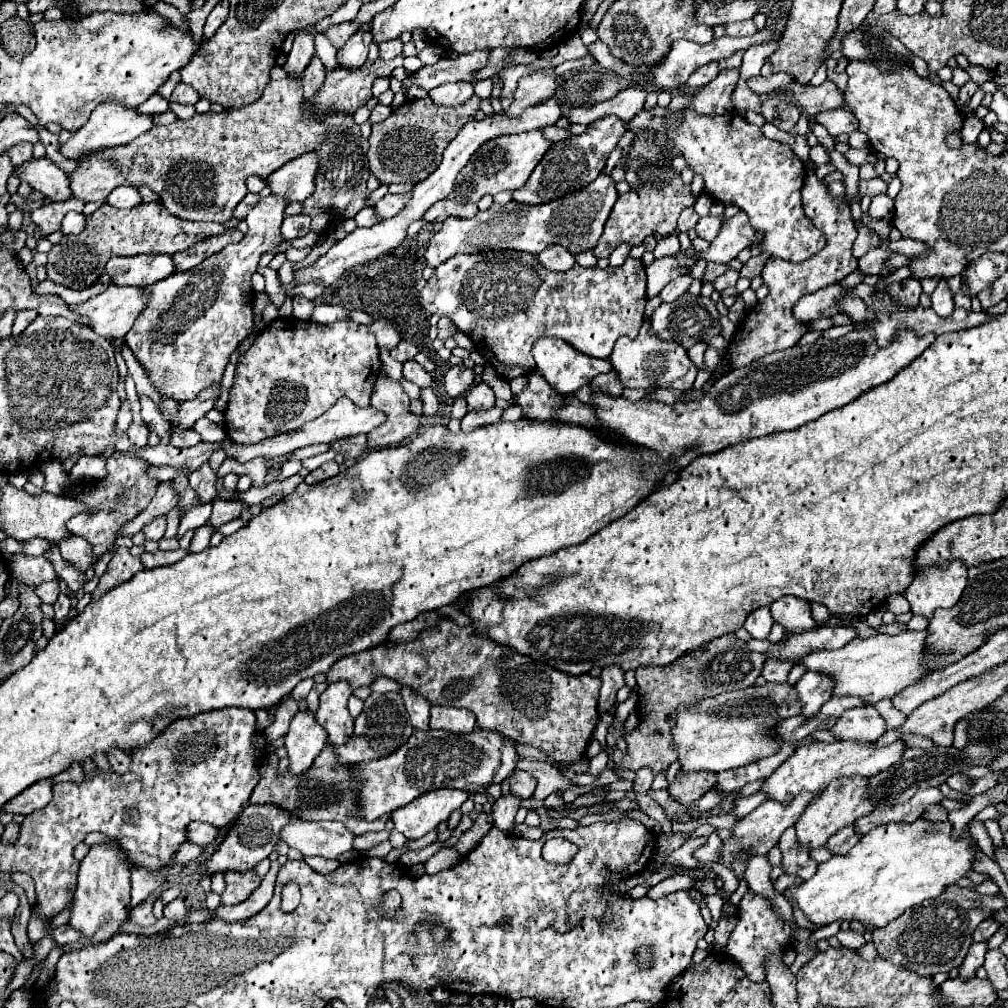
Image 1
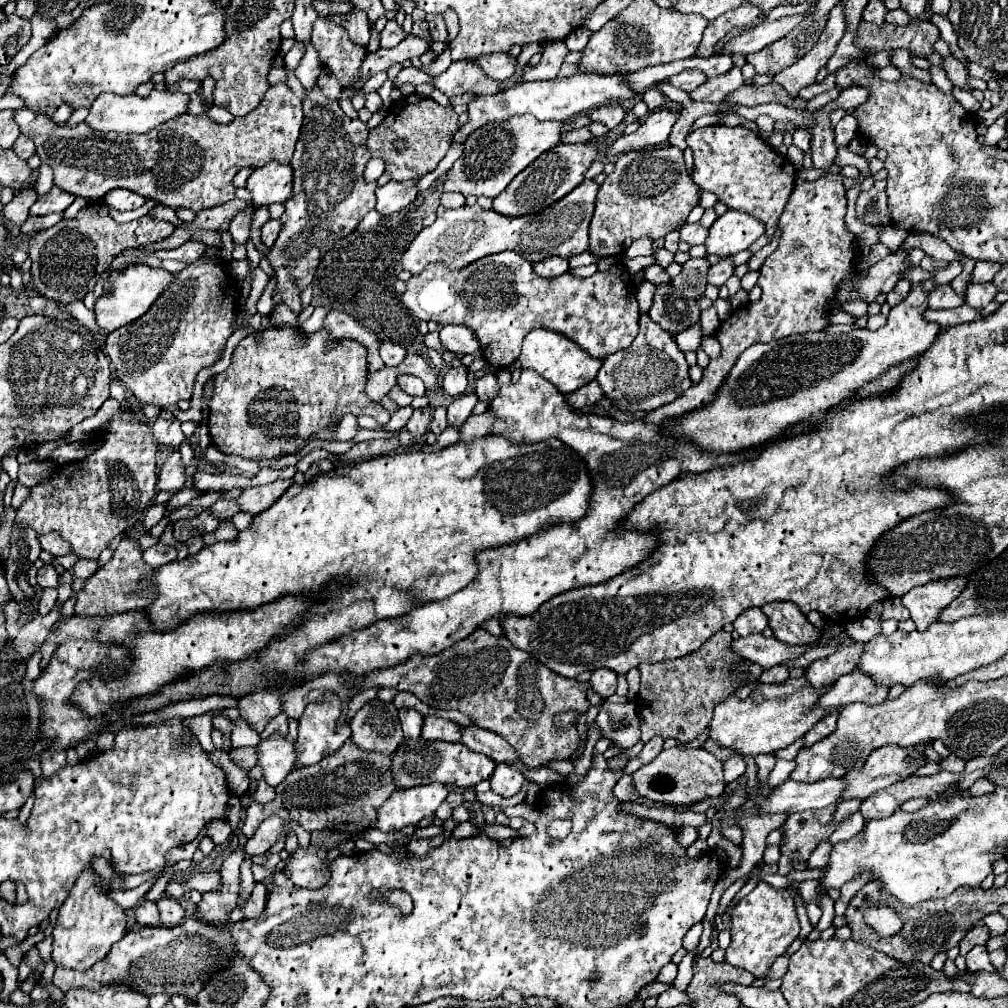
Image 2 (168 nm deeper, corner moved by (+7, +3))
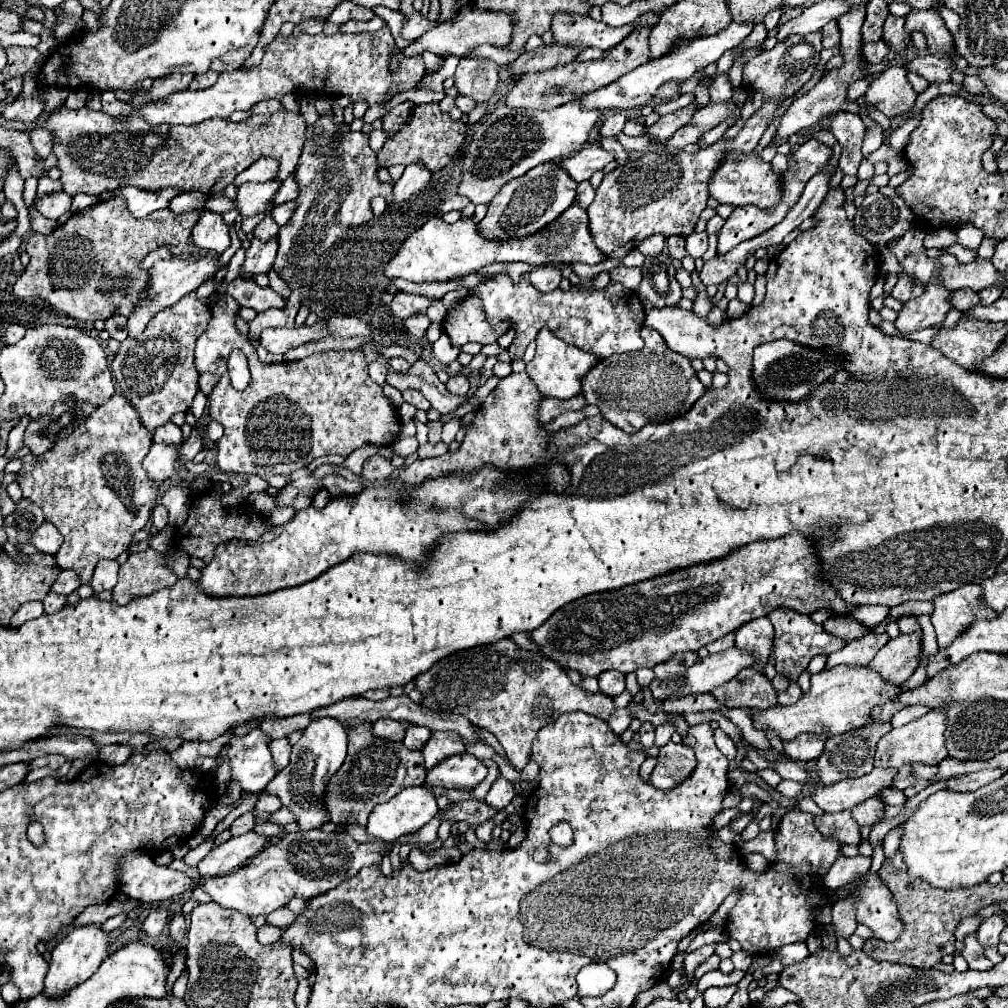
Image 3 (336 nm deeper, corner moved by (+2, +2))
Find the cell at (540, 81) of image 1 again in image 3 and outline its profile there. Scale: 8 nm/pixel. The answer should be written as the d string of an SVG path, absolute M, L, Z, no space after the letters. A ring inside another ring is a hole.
M647 13L647 15L641 15L641 19L637 19L631 25L613 29L603 21L593 21L591 17L577 19L577 15L557 15L557 19L553 21L553 39L569 49L597 47L597 49L605 51L609 47L615 47L629 31L633 31L633 27L655 25L657 19L659 19L659 15Z

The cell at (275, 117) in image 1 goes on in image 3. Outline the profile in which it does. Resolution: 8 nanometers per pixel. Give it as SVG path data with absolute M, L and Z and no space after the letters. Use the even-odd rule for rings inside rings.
M61 107L53 115L49 115L45 121L39 121L39 127L53 133L53 155L57 157L57 167L61 169L61 183L63 191L69 195L89 193L89 195L101 195L103 191L115 191L125 185L139 187L143 191L161 191L161 189L177 189L181 193L187 191L201 191L207 197L223 195L225 187L233 183L237 173L253 165L261 157L273 157L279 161L279 179L285 181L289 175L293 175L299 155L301 155L301 143L305 133L305 119L301 113L291 111L275 111L271 115L253 115L247 121L231 123L227 119L207 119L199 125L177 125L177 127L153 127L147 125L141 117L133 119L113 119L105 115L103 111L91 111L87 107L79 111L71 111L67 107Z

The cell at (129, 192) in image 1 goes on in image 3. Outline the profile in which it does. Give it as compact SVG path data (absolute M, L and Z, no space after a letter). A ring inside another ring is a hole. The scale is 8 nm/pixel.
M121 187L111 193L111 197L121 197L127 203L127 209L133 217L147 217L157 209L165 209L169 201L179 195L179 191L141 191L137 187Z

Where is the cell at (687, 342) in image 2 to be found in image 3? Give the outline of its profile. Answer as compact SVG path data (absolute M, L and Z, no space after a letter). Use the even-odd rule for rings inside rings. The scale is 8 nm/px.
M697 269L691 273L691 279L693 279L693 287L699 291L699 297L695 299L693 313L695 313L697 317L705 319L707 313L711 311L711 307L713 307L713 305L711 305L711 299L707 299L707 295L705 295L705 287L699 283L699 271L697 271Z

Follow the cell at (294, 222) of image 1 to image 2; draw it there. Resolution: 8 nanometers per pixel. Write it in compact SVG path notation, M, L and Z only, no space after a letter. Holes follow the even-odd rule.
M268 220L264 226L262 226L262 234L260 234L260 242L270 248L274 244L274 240L278 238L278 232L280 232L280 222L278 220Z

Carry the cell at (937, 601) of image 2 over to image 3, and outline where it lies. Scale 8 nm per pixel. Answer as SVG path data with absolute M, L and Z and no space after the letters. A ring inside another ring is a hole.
M965 585L931 599L931 603L935 605L935 611L931 613L931 623L935 627L939 647L945 647L945 643L949 643L949 639L953 639L953 635L957 635L961 627L973 623L973 619L987 619L997 615L995 611L989 611L979 601L979 597L979 585Z

